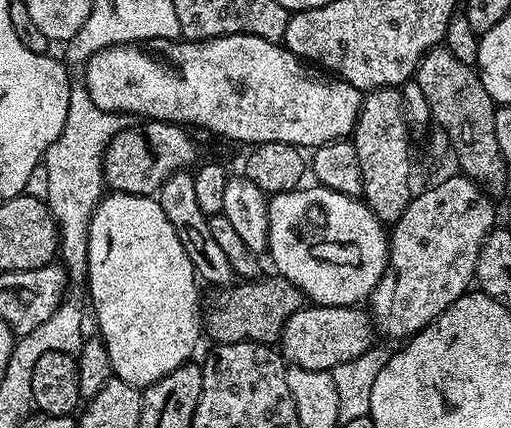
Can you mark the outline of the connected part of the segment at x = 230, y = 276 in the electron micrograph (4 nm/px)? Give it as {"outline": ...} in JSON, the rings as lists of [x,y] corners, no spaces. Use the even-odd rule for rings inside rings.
{"outline":[[[178,170],[175,174],[170,174],[159,190],[157,200],[165,216],[169,216],[169,224],[173,224],[173,232],[177,232],[177,240],[181,240],[181,248],[185,248],[185,256],[189,256],[196,275],[206,285],[208,282],[211,286],[227,288],[236,281],[237,275],[233,264],[229,264],[228,258],[225,257],[225,251],[215,242],[213,232],[209,232],[208,215],[203,214],[197,204],[196,189],[193,188],[194,179],[194,173],[187,170]]]}

